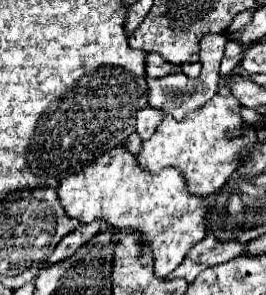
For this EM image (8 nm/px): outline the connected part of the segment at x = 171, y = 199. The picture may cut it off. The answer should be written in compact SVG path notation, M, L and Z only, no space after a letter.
M114 147L114 151L102 155L96 163L86 167L86 171L62 179L58 197L64 211L70 217L78 217L82 223L104 219L116 229L132 227L140 231L142 239L152 247L156 259L154 271L158 277L172 273L186 253L206 235L208 199L192 195L186 177L176 167L150 173L126 147Z

